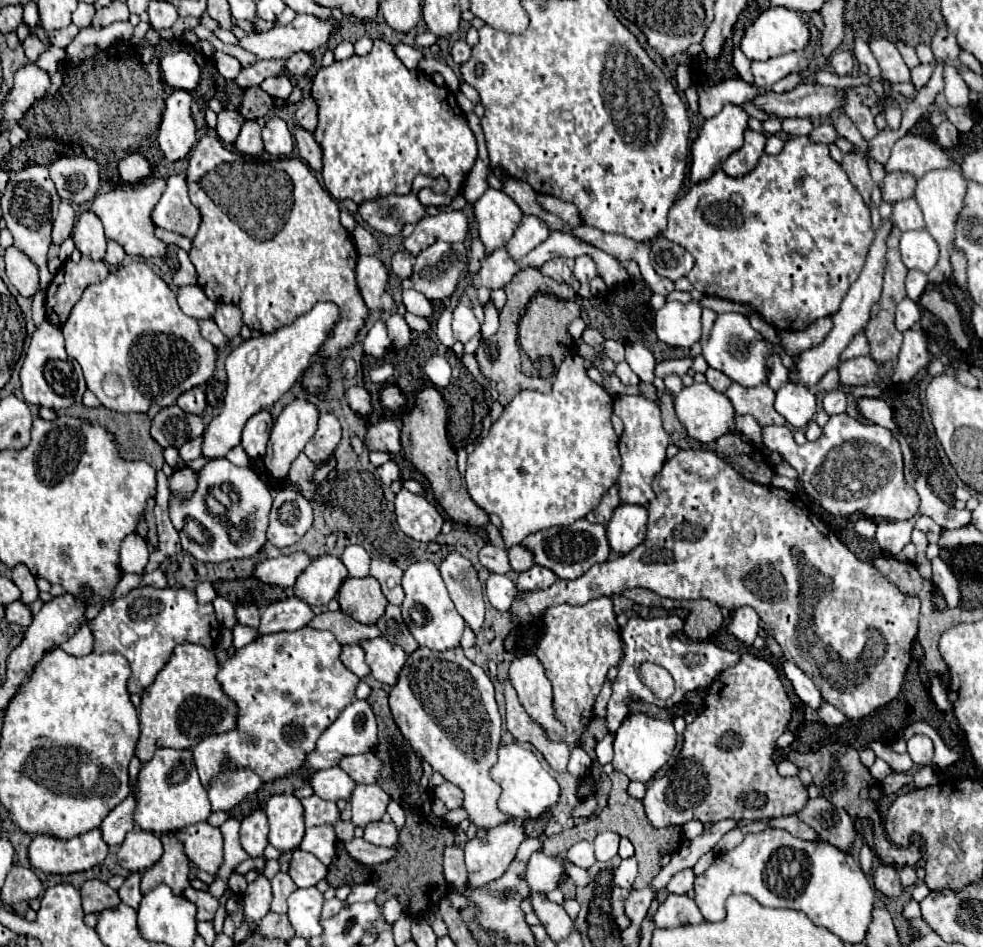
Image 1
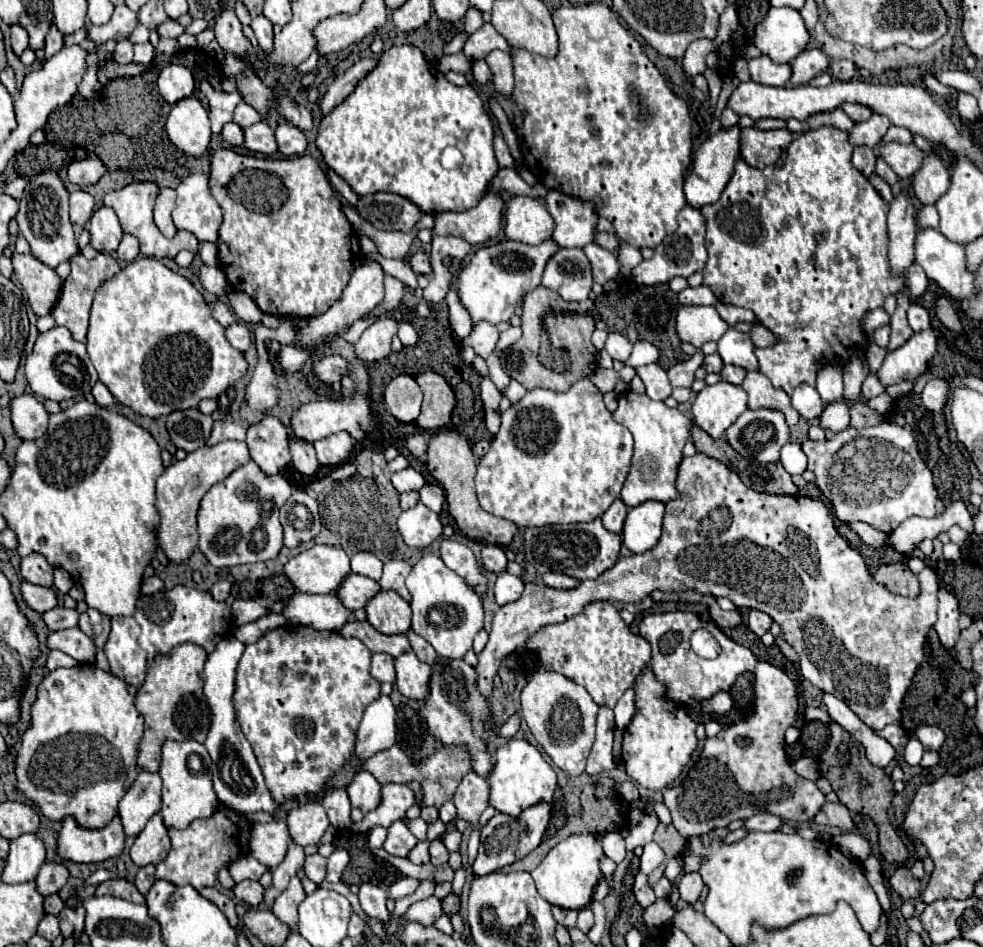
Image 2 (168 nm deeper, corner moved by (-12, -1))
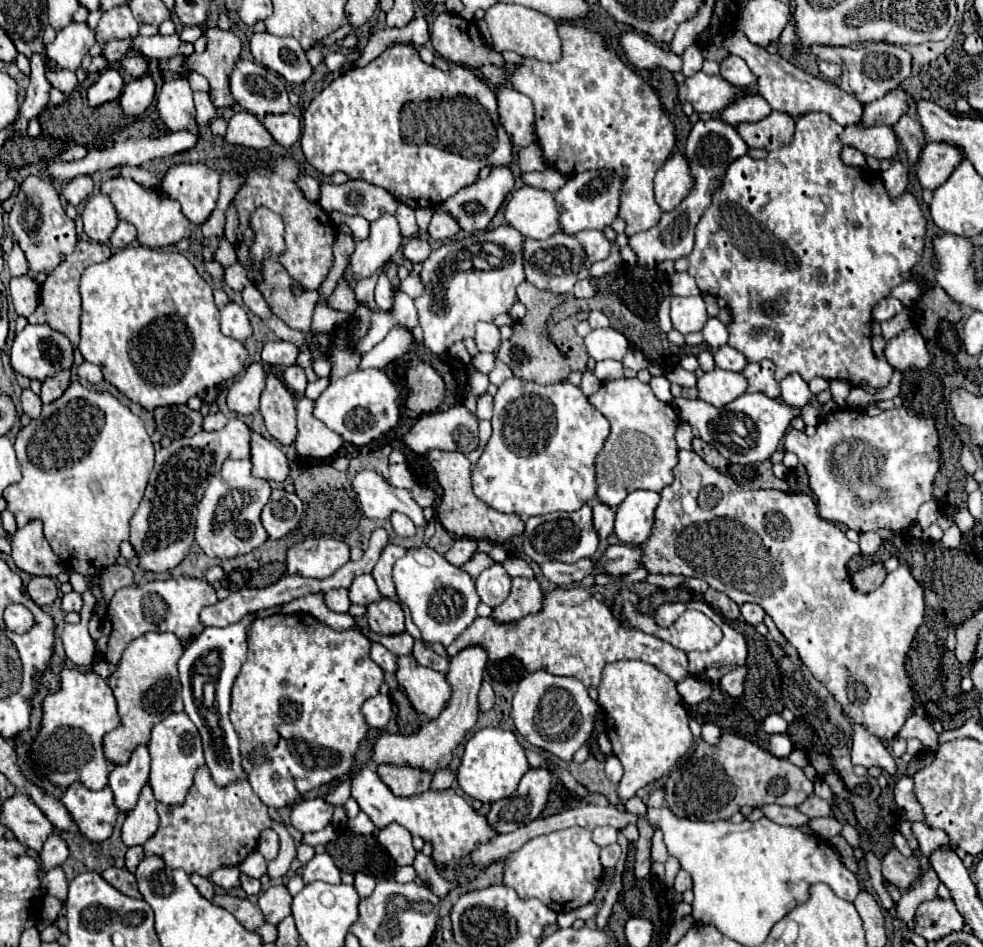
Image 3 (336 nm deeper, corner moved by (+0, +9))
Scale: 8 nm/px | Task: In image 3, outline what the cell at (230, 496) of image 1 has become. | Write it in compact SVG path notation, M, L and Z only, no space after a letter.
M225 460L219 474L209 480L205 496L199 504L195 542L209 558L233 558L259 548L267 540L267 532L259 520L267 504L271 486L267 480L251 476L249 460Z

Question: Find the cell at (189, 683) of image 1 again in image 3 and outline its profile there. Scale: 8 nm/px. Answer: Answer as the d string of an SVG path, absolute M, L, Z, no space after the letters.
M147 632L125 648L121 662L107 678L107 684L117 698L117 712L121 718L121 724L103 736L103 754L109 762L125 764L135 746L149 742L151 728L161 722L163 716L183 710L177 674L181 654L181 640L167 632Z

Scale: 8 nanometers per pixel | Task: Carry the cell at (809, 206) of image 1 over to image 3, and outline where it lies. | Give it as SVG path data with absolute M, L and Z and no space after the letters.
M809 112L797 120L795 136L789 146L783 146L775 152L769 152L767 158L763 160L753 160L751 156L741 156L735 160L723 178L721 190L715 194L713 204L707 208L707 212L701 216L697 230L695 230L695 248L689 254L689 274L697 280L697 286L701 292L711 294L715 298L723 298L727 302L727 308L733 314L731 324L727 326L729 330L729 340L727 344L737 348L747 356L749 362L759 362L759 360L773 360L777 370L775 370L775 380L783 380L791 372L799 372L805 382L811 382L815 376L821 376L825 380L845 380L851 386L869 386L869 388L883 388L889 384L893 368L887 360L879 360L873 354L871 348L871 310L873 306L881 300L887 298L891 288L899 286L903 282L903 272L909 272L919 260L925 250L925 230L927 230L927 220L923 216L919 200L911 192L903 192L899 198L891 198L883 186L881 174L873 172L869 168L853 168L845 166L841 162L841 144L839 144L839 132L843 126L835 124L827 114L823 112Z

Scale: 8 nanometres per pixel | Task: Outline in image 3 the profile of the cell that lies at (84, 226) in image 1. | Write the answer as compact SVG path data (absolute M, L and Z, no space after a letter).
M97 192L93 194L87 204L85 204L85 210L83 210L83 226L85 226L85 234L95 240L95 242L101 242L101 244L107 244L113 230L117 228L119 224L119 216L117 216L117 210L113 206L113 202Z

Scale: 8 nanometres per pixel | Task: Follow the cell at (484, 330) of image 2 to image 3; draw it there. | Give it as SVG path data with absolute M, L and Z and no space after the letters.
M487 322L477 324L475 342L481 352L497 352L497 348L501 346L501 340L503 340L501 332L495 324L487 324Z

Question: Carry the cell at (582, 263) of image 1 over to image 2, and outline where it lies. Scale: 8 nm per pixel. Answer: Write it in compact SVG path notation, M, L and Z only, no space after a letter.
M587 244L583 248L585 256L591 262L591 270L593 270L593 280L597 284L605 284L607 280L617 280L621 274L621 266L617 262L617 258L613 256L613 252L597 246L597 244Z

